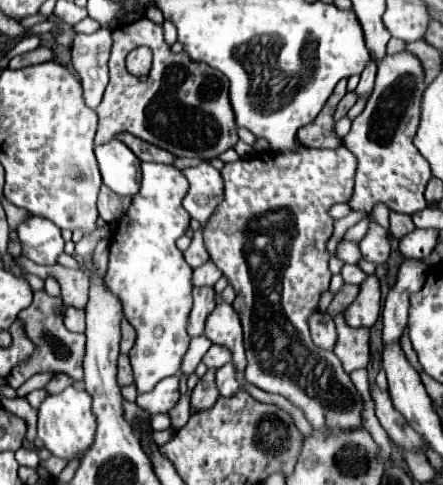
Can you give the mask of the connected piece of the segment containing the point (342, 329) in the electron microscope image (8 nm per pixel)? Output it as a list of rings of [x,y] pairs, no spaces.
[[[342,316],[334,318],[336,330],[338,330],[338,342],[334,354],[340,358],[346,374],[352,374],[352,370],[360,370],[368,366],[370,360],[370,348],[368,328],[350,328]]]

